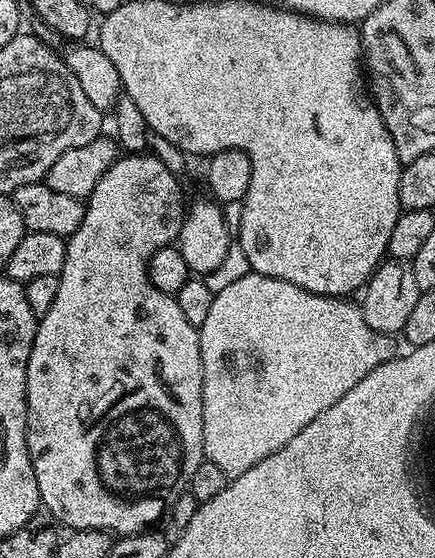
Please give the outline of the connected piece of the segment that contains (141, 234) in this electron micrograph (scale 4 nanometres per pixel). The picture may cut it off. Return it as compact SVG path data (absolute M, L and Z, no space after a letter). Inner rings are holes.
M145 151L140 153L129 153L127 155L117 156L116 162L110 167L110 171L106 171L106 175L102 175L102 179L98 179L98 187L94 187L94 191L86 199L86 208L84 218L78 227L78 231L74 231L71 237L67 238L68 250L66 251L66 263L60 272L60 286L58 287L58 296L54 299L54 303L50 307L50 311L46 311L39 318L36 334L34 335L34 343L30 351L30 359L28 360L28 370L26 371L26 395L28 396L28 454L32 460L34 467L34 479L38 479L38 491L40 492L41 506L46 510L49 509L58 520L64 525L69 525L69 530L77 529L104 529L113 535L127 535L130 533L142 533L153 528L152 525L161 520L164 514L168 512L169 507L174 503L174 499L178 499L180 494L185 492L191 486L194 479L194 471L198 471L198 467L205 461L204 456L204 424L202 423L202 351L200 350L200 330L197 326L192 325L186 319L186 315L182 315L182 311L178 308L175 296L171 293L163 293L158 291L158 287L154 287L154 283L150 283L148 278L148 261L162 247L173 244L180 236L180 228L184 222L184 214L186 212L186 201L184 205L184 193L180 190L181 178L177 174L172 173L166 164L162 163L162 159L153 156L151 152Z

